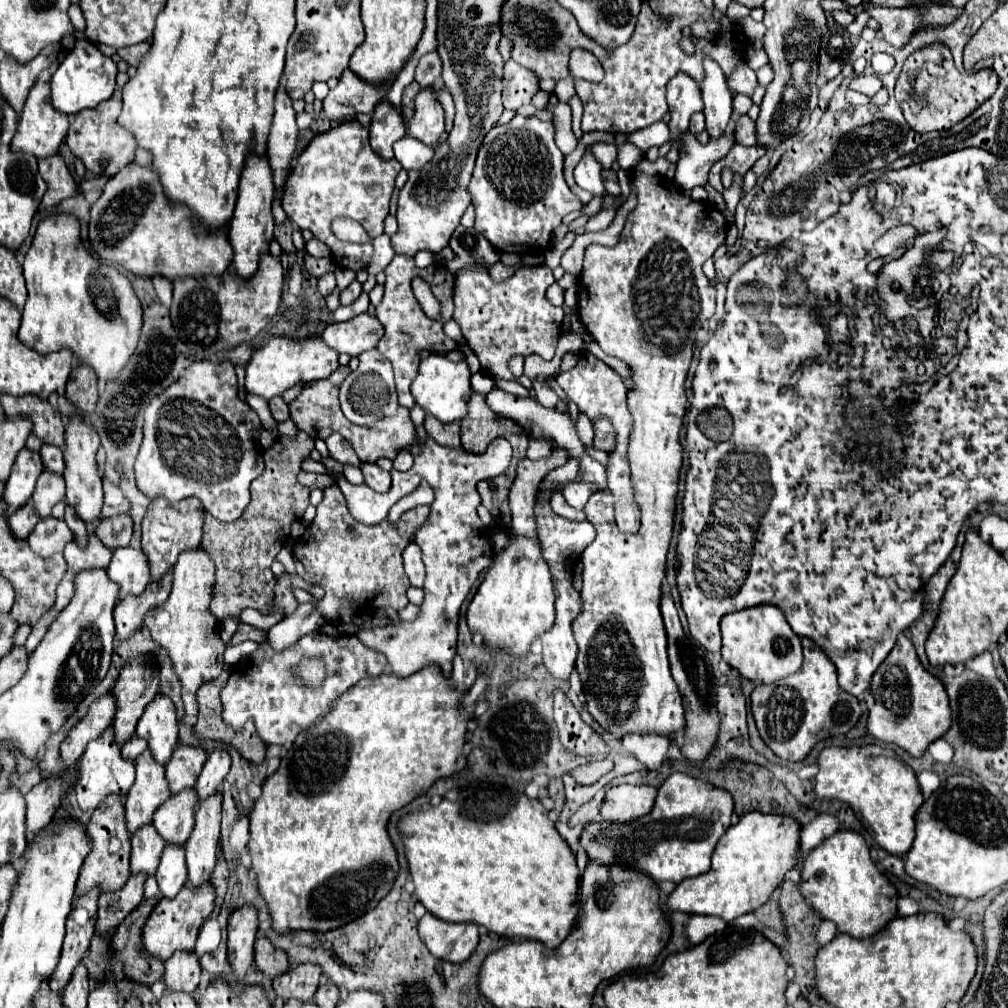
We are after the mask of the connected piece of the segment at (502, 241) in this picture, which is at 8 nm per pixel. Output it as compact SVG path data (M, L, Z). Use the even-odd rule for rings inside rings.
M515 115L507 125L495 125L479 147L469 195L475 205L475 229L499 251L545 251L551 233L571 211L581 211L583 201L571 193L563 179L563 153L555 145L549 121Z

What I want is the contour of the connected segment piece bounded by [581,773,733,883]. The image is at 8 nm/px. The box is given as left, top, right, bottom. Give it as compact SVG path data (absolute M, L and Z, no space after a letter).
M673 773L667 777L667 781L659 787L655 807L649 815L633 821L633 823L591 823L587 831L581 837L581 845L587 851L589 859L599 859L605 865L609 865L611 857L617 861L633 863L637 869L649 873L657 883L661 881L675 881L681 883L683 879L701 875L711 869L711 853L721 839L721 835L731 825L733 815L733 797L729 791L715 787L707 781L701 781L697 777L691 777L687 773Z

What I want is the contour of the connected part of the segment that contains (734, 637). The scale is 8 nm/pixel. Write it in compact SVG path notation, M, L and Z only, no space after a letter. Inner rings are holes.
M755 605L745 611L729 613L721 619L723 647L721 657L753 683L773 683L801 667L801 639L793 633L785 615L775 605Z

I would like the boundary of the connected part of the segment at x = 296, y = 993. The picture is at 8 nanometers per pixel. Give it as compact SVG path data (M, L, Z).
M305 963L275 977L273 989L283 999L297 997L301 1001L309 1001L319 987L319 979L321 979L321 967L313 963Z

